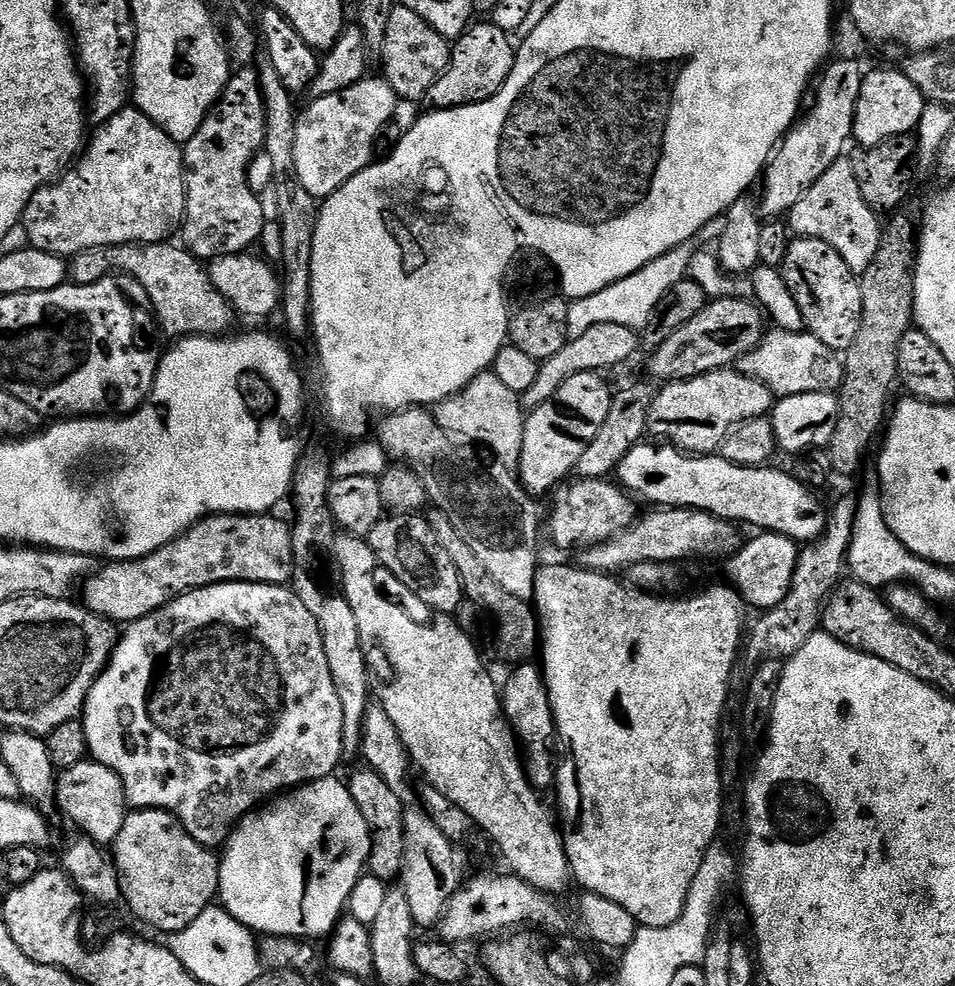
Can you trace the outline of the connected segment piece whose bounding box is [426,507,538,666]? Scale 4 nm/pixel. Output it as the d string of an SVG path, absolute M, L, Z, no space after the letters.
M433 507L431 511L432 513L427 513L426 519L431 524L434 534L438 534L438 542L442 542L442 550L446 550L446 554L450 554L450 562L454 562L454 566L458 570L465 597L469 601L472 599L478 607L485 608L492 615L492 640L496 643L497 654L508 663L508 666L525 663L531 657L528 655L535 648L537 651L538 648L538 617L535 611L527 601L514 598L514 594L502 590L502 586L498 586L498 582L494 582L490 570L486 570L486 566L482 566L482 562L478 562L478 554L474 554L474 550L470 550L470 546L466 546L462 534L458 534L458 530L454 530L454 526L446 518L446 514L441 508Z

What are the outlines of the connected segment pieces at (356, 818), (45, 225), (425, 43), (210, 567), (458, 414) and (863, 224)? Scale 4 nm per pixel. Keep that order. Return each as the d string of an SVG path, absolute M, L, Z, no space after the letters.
M335 775L324 776L277 795L263 809L264 813L253 810L241 818L223 845L219 857L219 903L253 933L285 938L327 937L345 915L351 892L365 875L372 835L362 810L350 798L347 783L336 779Z
M129 106L121 110L118 114L114 114L114 118L107 120L105 124L99 125L95 129L96 132L91 133L90 139L87 141L86 147L83 149L82 155L61 175L50 184L38 189L30 198L30 202L26 206L22 217L22 225L28 235L28 243L38 250L46 250L46 254L54 254L55 256L63 256L71 258L77 256L80 252L87 252L89 248L105 248L106 246L114 246L115 244L162 244L169 239L168 236L172 231L179 229L184 222L184 207L186 206L187 192L184 191L184 149L176 143L174 138L170 138L170 134L166 134L166 130L162 130L150 118L146 118L146 114L142 114L139 108Z
M402 6L390 10L390 22L386 22L386 38L382 49L384 55L384 71L382 76L393 88L396 97L401 101L421 100L428 95L430 86L438 82L440 75L448 69L452 57L452 44L430 22L418 18L414 10L406 10Z
M276 514L206 516L157 552L140 560L108 562L103 567L83 581L82 603L91 612L127 626L195 588L237 582L287 585L292 579L292 529Z
M492 370L475 376L461 392L455 392L441 404L435 405L434 415L438 426L442 426L449 436L476 446L485 444L499 463L519 465L526 409L521 397L510 390Z
M841 158L798 198L798 206L788 211L786 223L796 236L818 238L822 242L834 246L838 254L842 254L846 266L857 274L863 274L874 262L874 254L878 254L882 243L882 220L872 207L862 198L862 189L858 186L858 178L854 178L854 166L851 159Z

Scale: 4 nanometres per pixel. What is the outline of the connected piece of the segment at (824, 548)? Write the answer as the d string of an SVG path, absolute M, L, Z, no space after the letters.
M844 496L837 502L826 516L824 532L819 540L808 542L799 549L796 558L792 585L786 598L778 605L761 611L760 616L752 624L752 629L747 629L746 639L742 644L742 656L749 665L755 666L763 660L779 660L792 656L821 627L824 602L832 595L832 589L841 583L846 572L848 547L852 541L852 531L856 521L856 500Z

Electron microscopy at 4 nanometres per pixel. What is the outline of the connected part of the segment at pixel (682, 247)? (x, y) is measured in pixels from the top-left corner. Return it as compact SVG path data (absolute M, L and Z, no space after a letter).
M695 243L680 244L674 250L662 254L662 258L654 258L654 262L642 266L642 270L630 274L630 278L622 278L606 286L606 290L598 290L598 294L590 294L590 298L571 301L568 305L570 314L568 339L579 338L580 335L586 334L586 330L590 330L590 326L598 326L602 322L615 322L618 326L643 330L654 314L654 306L662 302L666 290L670 290L670 286L678 286L678 282L686 279L687 266L696 251L698 248Z

